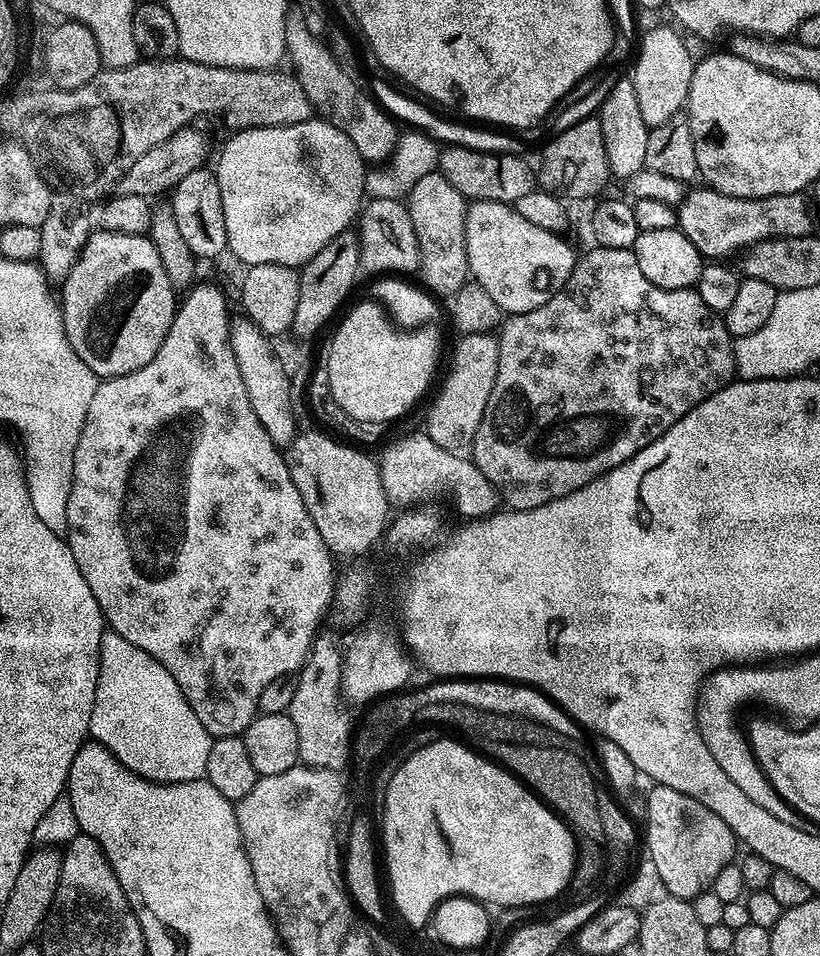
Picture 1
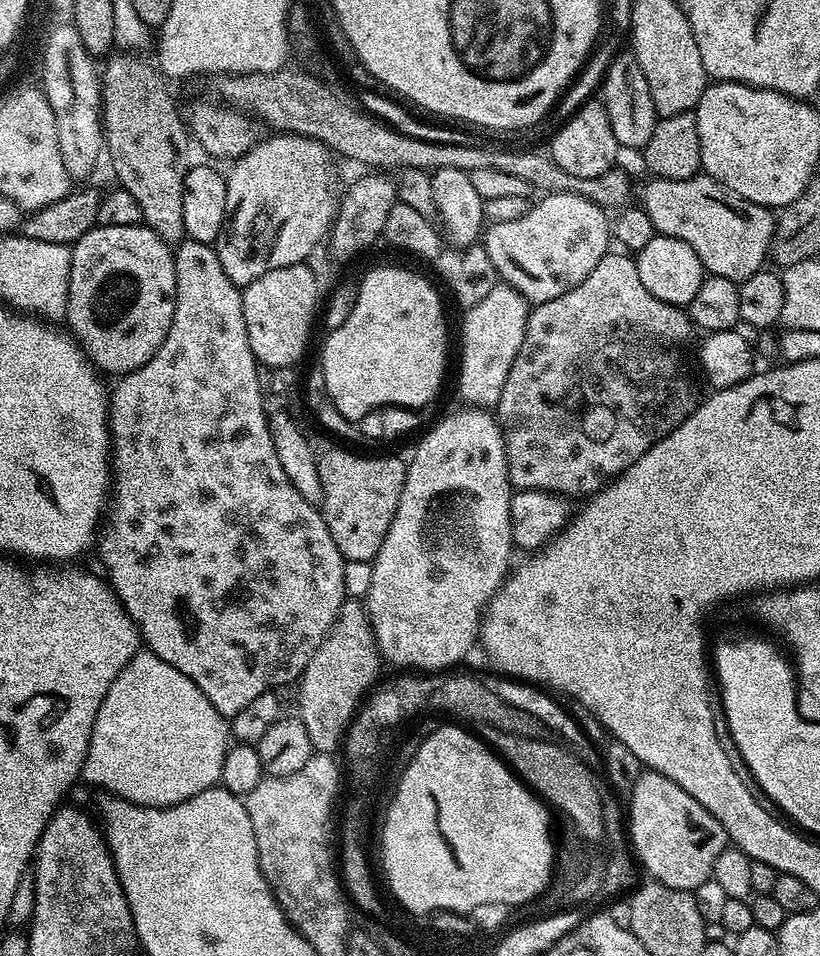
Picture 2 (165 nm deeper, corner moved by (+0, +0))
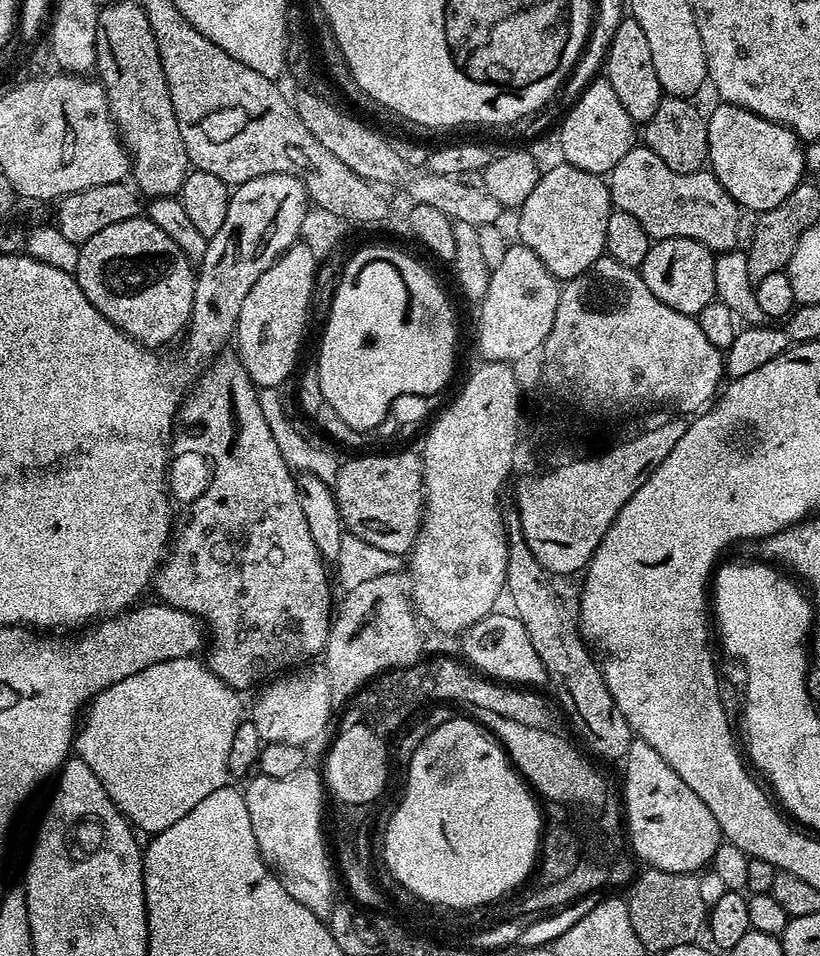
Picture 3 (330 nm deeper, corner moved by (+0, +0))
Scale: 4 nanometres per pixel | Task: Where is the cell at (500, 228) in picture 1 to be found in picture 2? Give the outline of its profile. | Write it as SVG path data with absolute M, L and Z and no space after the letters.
M554 192L545 195L529 207L528 213L514 222L498 222L483 233L482 243L486 254L490 254L490 262L494 262L497 277L509 288L519 292L529 305L550 302L550 298L558 298L558 294L566 294L578 282L582 282L598 266L600 259L610 251L610 220L605 209L599 208L586 198L578 198L574 194Z

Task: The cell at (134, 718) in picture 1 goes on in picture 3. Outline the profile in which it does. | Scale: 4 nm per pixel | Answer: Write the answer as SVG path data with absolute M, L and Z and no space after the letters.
M187 656L151 664L146 666L146 670L138 670L138 674L130 674L126 678L122 678L122 682L114 682L114 686L102 689L96 695L96 699L91 701L90 707L87 709L88 717L86 717L86 712L82 720L82 727L74 737L75 755L82 762L86 762L86 766L90 766L90 770L94 770L95 777L98 778L98 782L102 782L106 794L110 794L114 806L118 806L118 810L127 818L133 829L139 830L141 833L144 831L148 832L147 834L155 834L174 826L174 822L178 822L178 818L186 818L186 814L190 814L190 810L194 810L194 806L198 806L198 802L202 802L202 798L214 794L214 790L225 787L230 780L228 759L230 758L230 746L234 739L234 730L238 730L242 719L241 693L226 682L219 680L205 663L200 661L199 664L198 661L199 659Z

